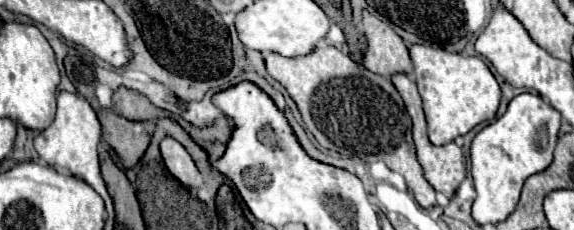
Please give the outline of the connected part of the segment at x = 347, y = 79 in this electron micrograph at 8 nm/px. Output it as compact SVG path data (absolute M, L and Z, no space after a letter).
M327 44L315 46L309 54L295 58L271 52L265 54L265 64L267 72L291 94L307 130L321 146L329 150L351 150L365 162L383 160L393 172L399 172L405 178L409 192L423 208L435 206L435 190L425 180L423 168L415 156L411 116L407 118L403 100L389 78L373 74L361 64L357 66L345 52Z

